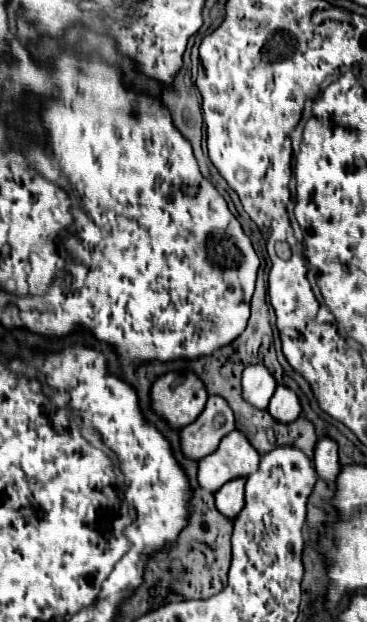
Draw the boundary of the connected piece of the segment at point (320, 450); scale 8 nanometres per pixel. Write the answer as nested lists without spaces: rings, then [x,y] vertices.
[[[321,437],[315,445],[315,457],[313,457],[317,475],[325,479],[327,483],[335,481],[335,473],[339,473],[339,459],[337,459],[337,443],[331,437]]]

